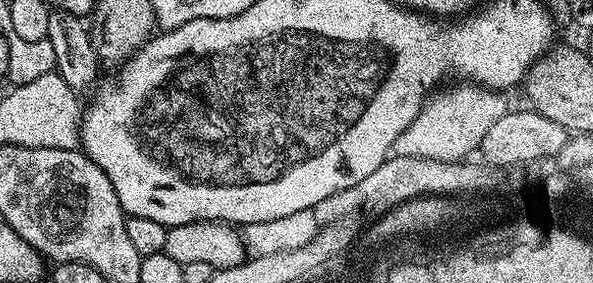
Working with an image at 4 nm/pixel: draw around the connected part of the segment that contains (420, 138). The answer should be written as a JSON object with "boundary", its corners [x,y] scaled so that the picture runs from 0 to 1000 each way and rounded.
{"boundary":[[[772,293],[754,329],[734,325],[720,339],[702,420],[673,477],[661,530],[666,555],[707,555],[747,572],[784,572],[793,537],[811,516],[816,473],[830,435],[855,399],[857,371],[845,325],[798,293]]]}

